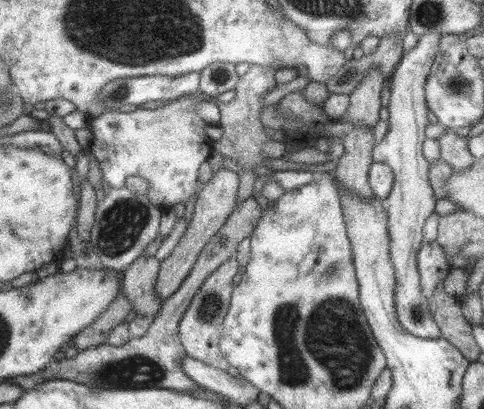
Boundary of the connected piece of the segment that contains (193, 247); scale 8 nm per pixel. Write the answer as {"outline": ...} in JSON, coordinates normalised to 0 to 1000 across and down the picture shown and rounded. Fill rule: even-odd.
{"outline":[[[471,413],[442,421],[440,433],[421,447],[403,496],[403,516],[386,560],[364,599],[360,614],[333,641],[333,658],[324,675],[320,699],[322,721],[335,738],[353,729],[370,707],[388,667],[401,655],[417,609],[430,589],[459,557],[479,516],[496,491],[490,487],[494,462],[494,425]]]}

